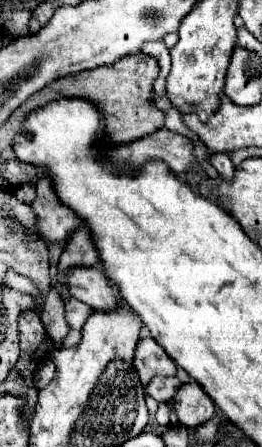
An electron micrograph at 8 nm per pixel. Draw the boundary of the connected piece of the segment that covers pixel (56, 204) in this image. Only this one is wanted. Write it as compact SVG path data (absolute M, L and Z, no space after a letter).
M43 175L37 181L35 189L37 197L31 207L37 213L37 233L41 233L41 237L45 237L47 241L63 241L71 231L81 225L81 217L59 201L53 191L51 177Z

